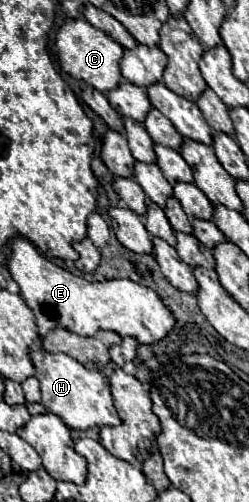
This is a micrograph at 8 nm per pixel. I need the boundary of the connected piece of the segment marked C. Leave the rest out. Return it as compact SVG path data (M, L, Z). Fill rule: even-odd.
M83 17L67 19L61 25L61 29L55 35L53 53L59 57L59 65L65 73L69 73L75 79L83 79L101 93L111 91L121 83L119 59L123 55L123 47L115 39L111 39L105 31L87 23Z

